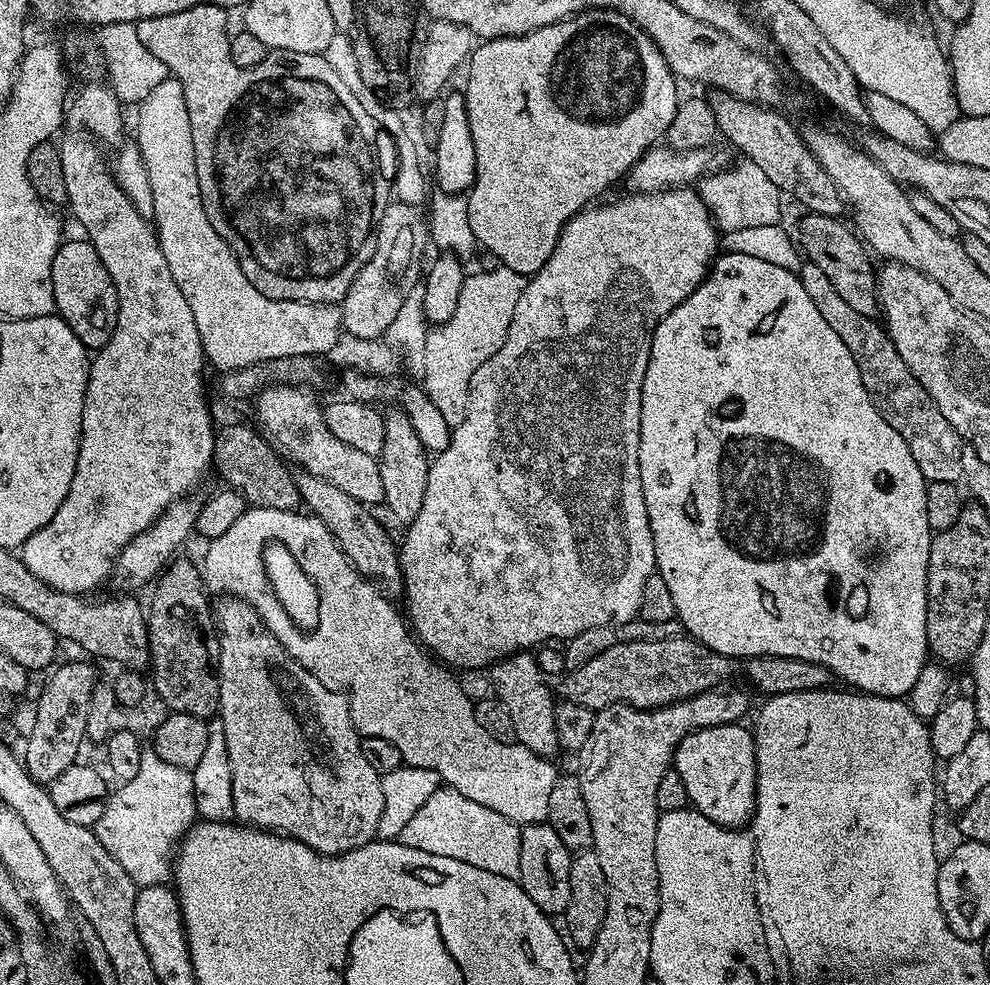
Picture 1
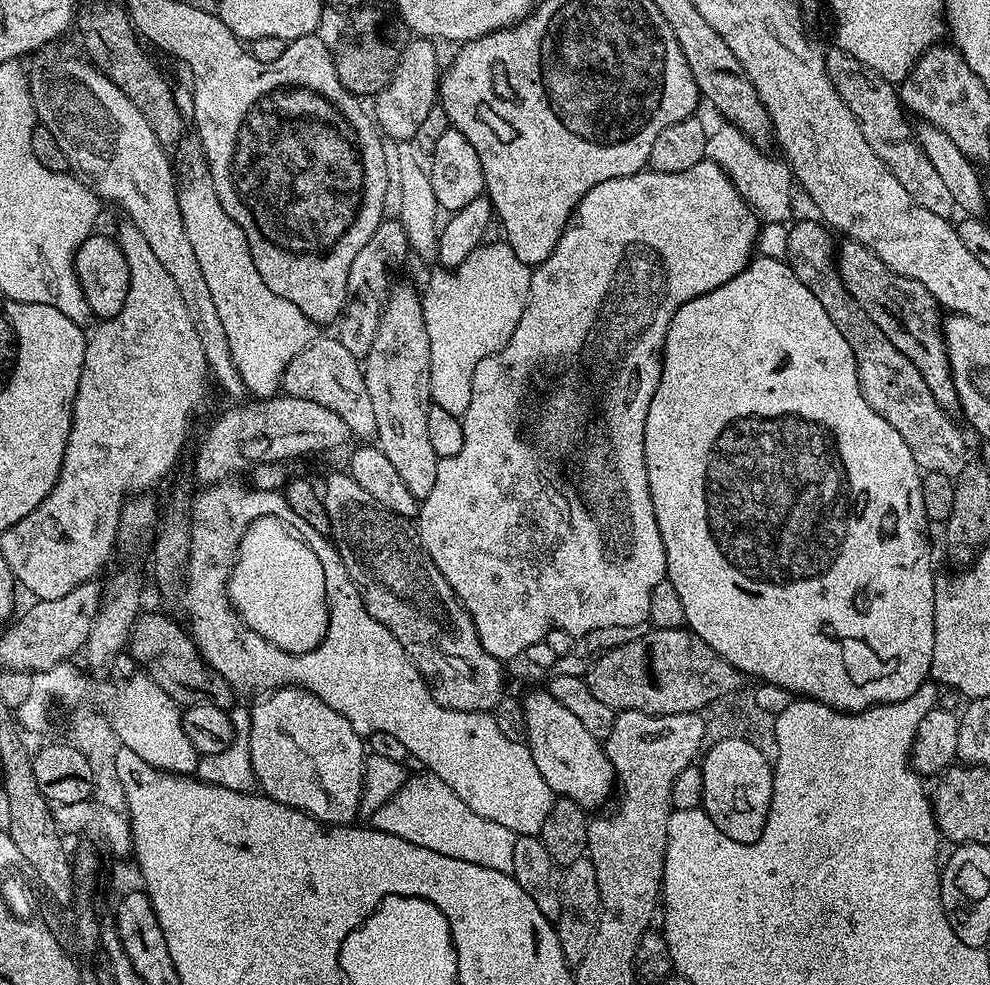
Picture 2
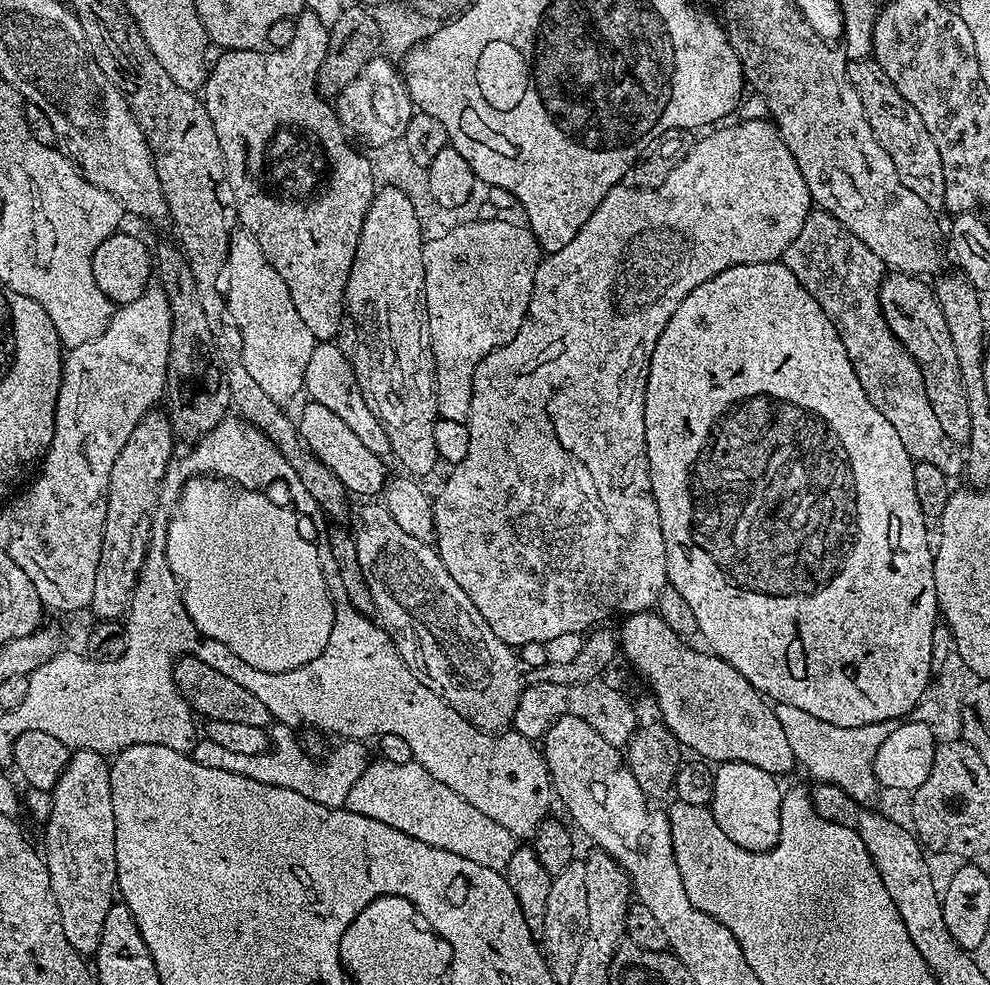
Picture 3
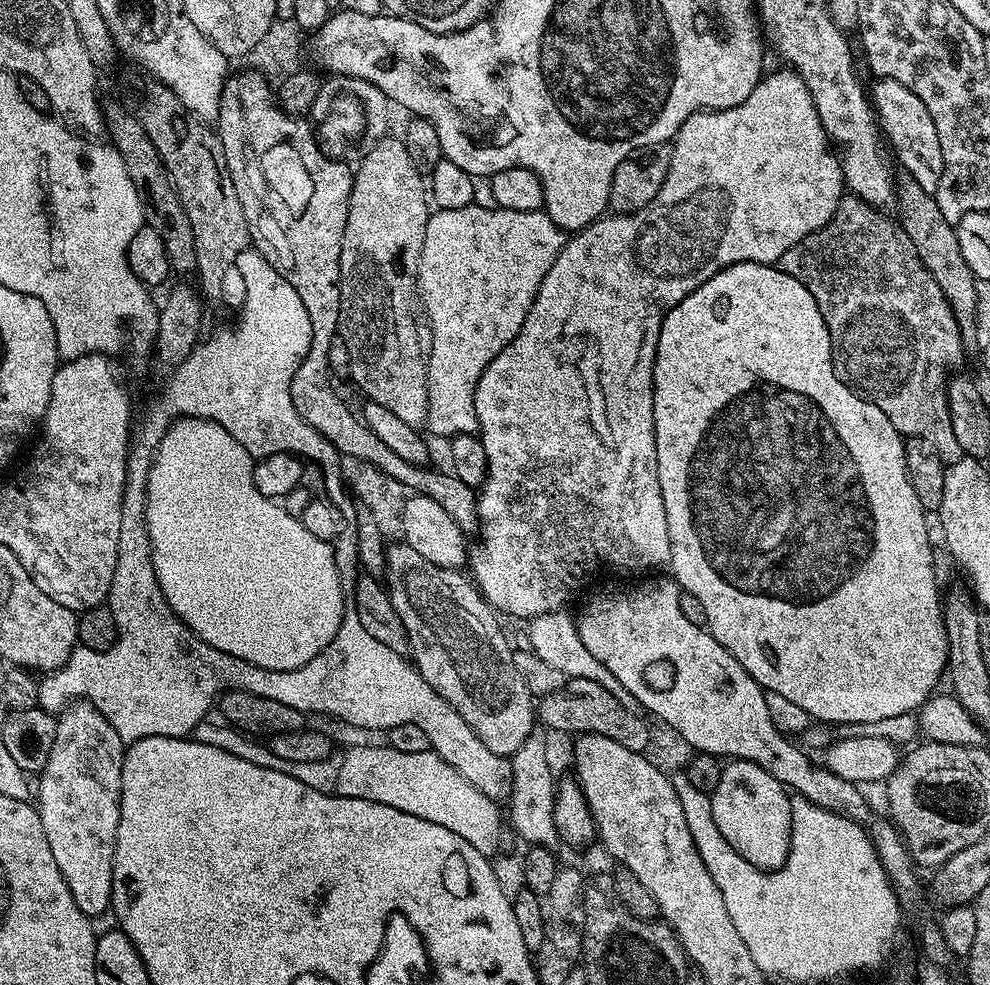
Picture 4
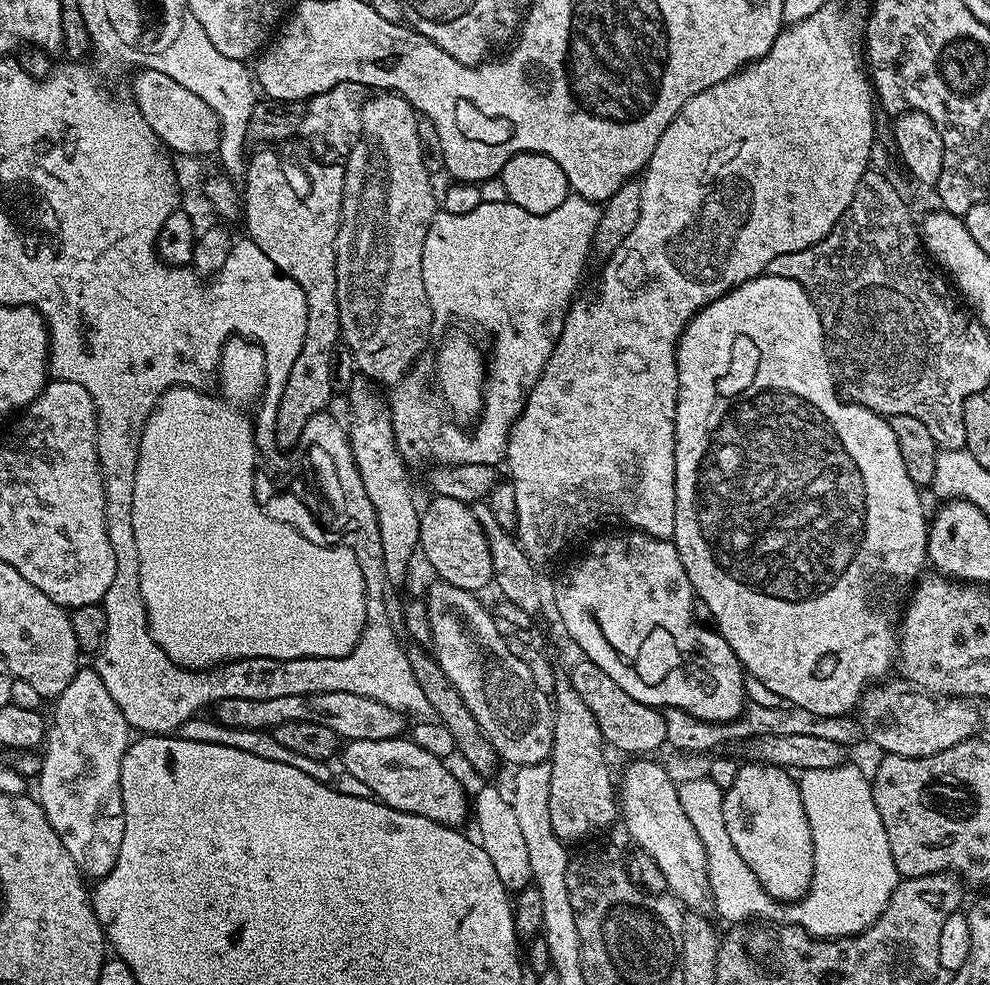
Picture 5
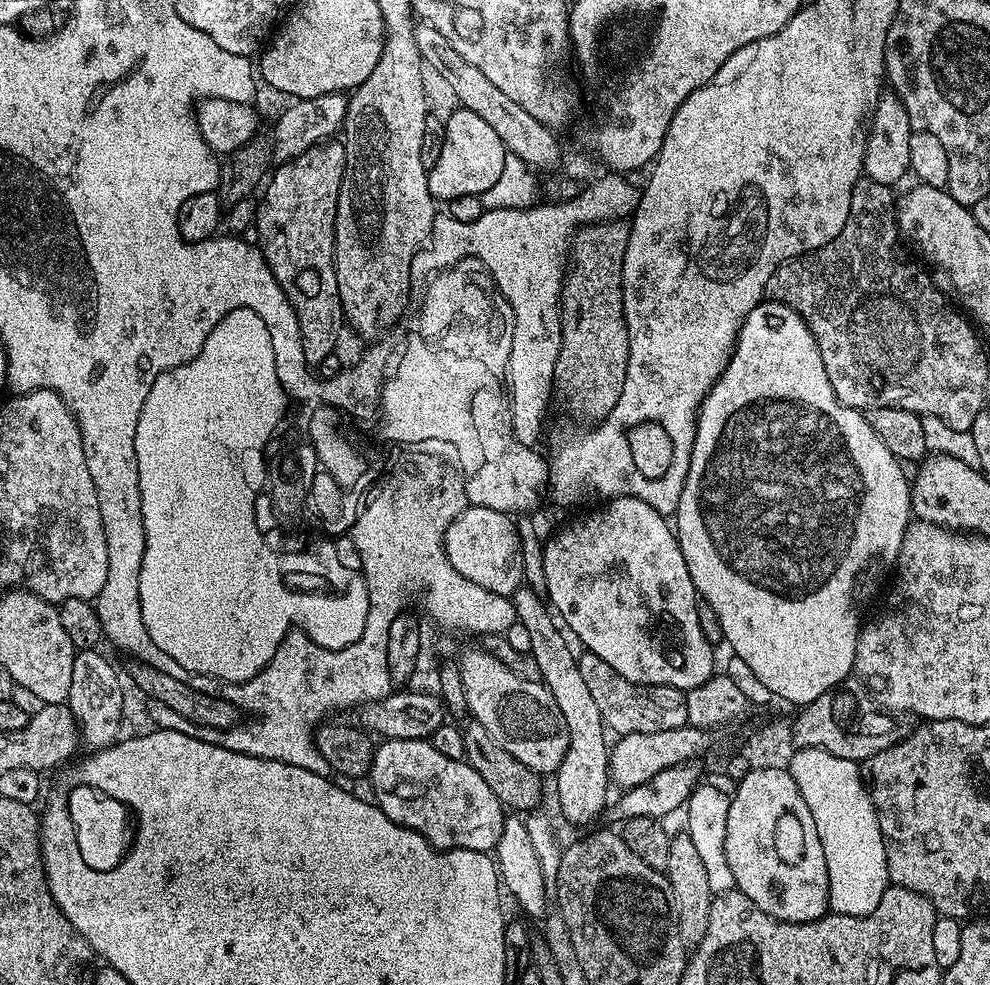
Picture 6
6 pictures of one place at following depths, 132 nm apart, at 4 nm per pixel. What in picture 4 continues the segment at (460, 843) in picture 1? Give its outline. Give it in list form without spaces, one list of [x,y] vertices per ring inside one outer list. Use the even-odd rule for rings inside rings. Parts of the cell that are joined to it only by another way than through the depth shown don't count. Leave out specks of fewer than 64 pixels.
[[[360,744],[350,749],[335,769],[335,795],[382,802],[382,806],[414,814],[415,819],[438,822],[438,826],[446,826],[446,830],[458,834],[458,838],[466,838],[474,850],[489,858],[495,857],[500,848],[500,839],[504,836],[501,805],[486,798],[478,786],[470,786],[470,782],[437,752],[408,754],[389,746],[379,748],[376,744]]]

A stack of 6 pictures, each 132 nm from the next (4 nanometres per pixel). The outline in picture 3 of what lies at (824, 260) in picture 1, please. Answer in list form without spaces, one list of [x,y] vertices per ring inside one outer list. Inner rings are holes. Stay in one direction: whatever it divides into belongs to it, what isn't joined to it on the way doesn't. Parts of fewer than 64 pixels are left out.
[[[895,270],[889,271],[885,275],[884,281],[880,284],[880,309],[884,315],[886,326],[890,326],[890,330],[894,334],[894,338],[898,338],[898,342],[912,357],[914,362],[922,370],[922,382],[926,386],[926,398],[930,398],[930,406],[934,409],[934,415],[938,417],[938,422],[942,426],[942,430],[953,440],[954,443],[964,446],[967,445],[970,438],[970,405],[966,402],[966,390],[962,390],[962,373],[958,370],[958,357],[954,351],[954,342],[950,342],[950,330],[946,326],[946,317],[942,314],[942,306],[938,306],[938,298],[931,283],[927,284],[927,279],[921,278],[916,274],[909,274],[907,272],[898,272]]]

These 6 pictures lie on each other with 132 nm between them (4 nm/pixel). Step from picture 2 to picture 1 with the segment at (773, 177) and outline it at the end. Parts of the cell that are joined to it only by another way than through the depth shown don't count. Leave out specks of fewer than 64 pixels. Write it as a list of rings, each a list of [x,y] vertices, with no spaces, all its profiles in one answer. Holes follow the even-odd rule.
[[[741,159],[739,163],[718,178],[708,176],[701,183],[700,197],[703,198],[717,227],[725,233],[730,233],[734,230],[780,224],[782,220],[781,202],[784,202],[782,193],[754,163],[745,159]]]

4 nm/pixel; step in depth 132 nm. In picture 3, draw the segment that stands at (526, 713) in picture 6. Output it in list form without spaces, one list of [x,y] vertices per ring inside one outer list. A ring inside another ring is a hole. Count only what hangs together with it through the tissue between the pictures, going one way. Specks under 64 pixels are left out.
[[[380,502],[361,503],[364,505],[360,508],[360,521],[357,522],[356,528],[354,527],[354,539],[358,550],[358,564],[362,566],[362,574],[368,583],[379,623],[389,638],[395,642],[398,654],[406,662],[406,666],[412,671],[414,678],[418,678],[418,682],[422,682],[430,690],[434,690],[434,694],[438,694],[451,708],[458,710],[458,714],[462,714],[462,718],[466,718],[474,727],[480,728],[483,732],[496,734],[507,729],[514,718],[514,710],[518,708],[518,698],[522,689],[522,664],[517,653],[506,642],[502,642],[502,638],[498,638],[498,634],[494,634],[494,630],[490,630],[486,618],[482,618],[482,614],[478,614],[478,606],[474,606],[474,602],[470,602],[466,590],[462,590],[462,586],[458,586],[458,582],[454,582],[454,578],[450,578],[450,570],[446,570],[440,553],[436,551],[435,547],[427,540],[419,540],[406,534],[406,530],[402,530],[402,526],[398,526],[398,522],[394,522],[387,507],[383,503],[376,503]]]

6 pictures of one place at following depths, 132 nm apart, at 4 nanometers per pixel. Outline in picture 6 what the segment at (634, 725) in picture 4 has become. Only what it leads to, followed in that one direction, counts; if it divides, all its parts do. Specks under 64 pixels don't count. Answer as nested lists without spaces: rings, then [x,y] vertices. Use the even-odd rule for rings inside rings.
[[[584,650],[577,657],[581,677],[597,703],[607,729],[618,736],[674,730],[687,723],[685,693],[674,687],[650,687],[631,683],[593,652]]]

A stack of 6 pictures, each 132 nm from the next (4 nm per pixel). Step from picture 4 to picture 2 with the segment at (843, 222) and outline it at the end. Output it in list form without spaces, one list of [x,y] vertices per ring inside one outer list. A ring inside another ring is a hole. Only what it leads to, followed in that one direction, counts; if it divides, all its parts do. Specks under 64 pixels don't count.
[[[819,219],[800,220],[788,229],[788,254],[786,262],[794,270],[798,282],[822,302],[826,314],[830,314],[830,322],[842,330],[842,338],[850,342],[850,350],[854,350],[854,362],[856,373],[862,394],[866,402],[898,434],[902,434],[902,442],[910,446],[910,454],[914,454],[914,462],[924,472],[937,472],[955,478],[964,469],[966,457],[964,457],[964,436],[956,429],[953,417],[938,407],[934,402],[934,394],[930,394],[930,386],[922,378],[922,374],[878,330],[878,326],[854,302],[854,298],[846,290],[846,286],[840,277],[840,271],[836,268],[837,245],[832,244],[833,233]]]

